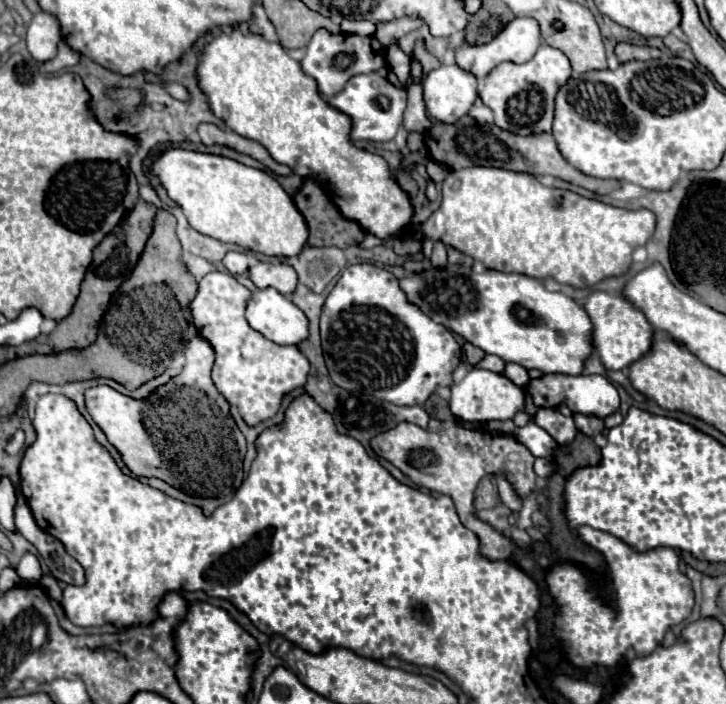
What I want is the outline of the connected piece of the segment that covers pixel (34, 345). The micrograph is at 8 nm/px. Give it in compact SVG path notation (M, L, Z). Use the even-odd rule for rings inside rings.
M146 201L136 203L136 207L122 221L122 225L118 225L116 231L110 233L96 247L92 267L88 267L88 275L84 277L80 299L76 301L72 315L68 315L68 319L58 321L56 329L50 333L52 337L48 335L48 337L44 337L44 341L40 339L40 341L28 343L28 355L32 355L32 353L58 353L58 351L64 351L64 349L84 349L84 347L90 347L96 341L98 327L102 323L104 311L110 305L112 295L118 291L118 287L124 283L124 279L128 279L130 269L134 269L136 263L140 261L144 245L146 245L148 237L152 235L156 211L158 211L158 207L152 205L152 203L146 203Z

